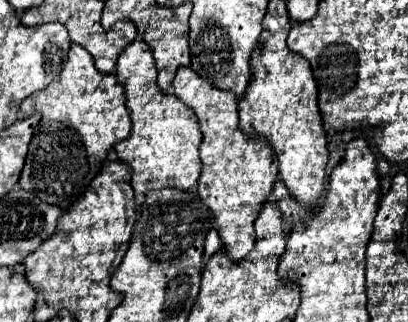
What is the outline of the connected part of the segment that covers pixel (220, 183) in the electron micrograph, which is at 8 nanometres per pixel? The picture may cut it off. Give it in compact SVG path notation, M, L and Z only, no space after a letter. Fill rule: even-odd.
M181 67L177 71L173 79L173 95L191 107L199 119L203 133L203 141L199 145L203 171L197 191L219 227L217 233L223 241L223 253L231 261L241 261L255 247L253 223L277 181L277 157L273 157L273 149L269 149L269 145L249 141L249 137L237 131L237 97L233 97L233 93L213 89L213 85L197 77L191 67Z

